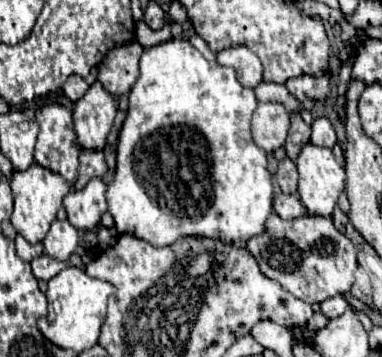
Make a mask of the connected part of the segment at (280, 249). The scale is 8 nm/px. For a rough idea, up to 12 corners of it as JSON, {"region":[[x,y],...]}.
{"region":[[329,216],[283,220],[247,242],[261,272],[307,304],[355,282]]}

